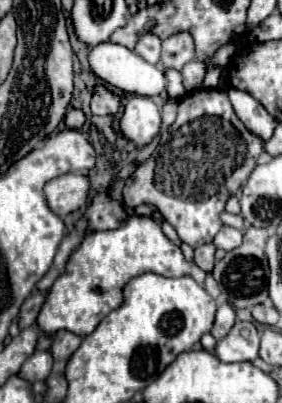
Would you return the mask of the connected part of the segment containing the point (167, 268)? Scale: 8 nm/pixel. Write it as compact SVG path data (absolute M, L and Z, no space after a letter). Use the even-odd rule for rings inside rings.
M131 214L119 228L115 230L97 230L91 232L83 238L83 242L79 244L77 250L73 250L73 254L69 256L67 262L67 270L63 274L57 276L57 280L53 282L53 286L47 292L47 298L41 306L41 312L37 316L37 326L41 326L41 330L45 334L55 334L57 330L69 330L77 336L87 336L95 330L95 326L121 304L121 290L123 286L145 272L155 272L155 274L163 274L163 276L191 276L197 284L205 284L207 274L193 262L187 262L181 254L181 250L177 246L173 246L165 234L161 232L161 226L149 218L149 216L135 216Z

